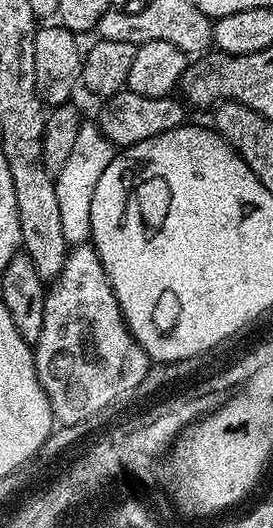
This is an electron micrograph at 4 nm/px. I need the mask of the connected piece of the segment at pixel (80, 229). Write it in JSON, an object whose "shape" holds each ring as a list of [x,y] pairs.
{"shape":[[[81,124],[78,139],[74,139],[74,151],[70,151],[70,159],[66,159],[62,171],[54,177],[58,211],[62,214],[62,235],[66,235],[69,243],[84,243],[91,238],[90,203],[94,199],[94,191],[98,188],[98,179],[102,179],[102,171],[110,167],[113,156],[114,146],[110,139],[106,139],[99,124]]]}

